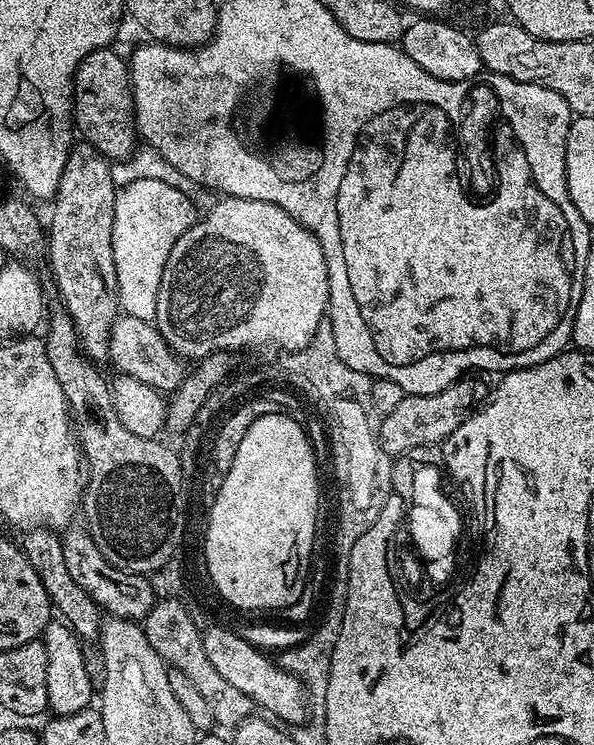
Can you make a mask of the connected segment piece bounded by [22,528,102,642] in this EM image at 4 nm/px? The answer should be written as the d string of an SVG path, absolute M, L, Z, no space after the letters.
M42 528L25 531L23 536L23 554L28 559L28 564L34 566L34 570L50 598L53 609L58 613L59 619L71 626L74 634L79 636L81 641L95 641L100 634L102 609L90 598L90 594L86 594L86 590L82 590L82 586L78 586L78 582L70 574L65 563L61 537L55 531Z

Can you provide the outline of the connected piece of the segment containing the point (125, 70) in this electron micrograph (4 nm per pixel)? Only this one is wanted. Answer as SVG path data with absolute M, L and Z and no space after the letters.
M115 47L99 48L86 54L72 80L74 128L85 141L109 161L124 160L138 147L138 129L134 111L134 93L130 68L115 52Z

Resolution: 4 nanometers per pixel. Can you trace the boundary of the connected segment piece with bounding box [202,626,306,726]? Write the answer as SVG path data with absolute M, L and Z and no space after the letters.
M208 626L202 632L206 658L210 658L214 670L218 670L218 674L222 674L222 678L226 678L230 686L235 686L237 690L242 690L242 694L251 698L257 709L265 708L266 711L273 712L268 714L285 725L299 725L306 716L306 693L300 681L281 668L273 657L271 660L267 651L246 642L246 638L239 636L231 627L222 627Z

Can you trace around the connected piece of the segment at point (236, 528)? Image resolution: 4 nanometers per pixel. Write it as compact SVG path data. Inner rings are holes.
M270 413L258 418L246 430L242 442L238 442L236 461L229 466L230 475L222 482L220 499L214 502L212 511L212 532L206 533L206 562L212 564L212 577L220 584L223 596L228 596L228 606L235 608L283 608L291 609L290 601L296 602L301 593L300 578L304 576L304 560L308 560L308 540L312 540L312 512L316 512L316 480L312 480L314 454L308 441L305 425L296 420L295 415Z

